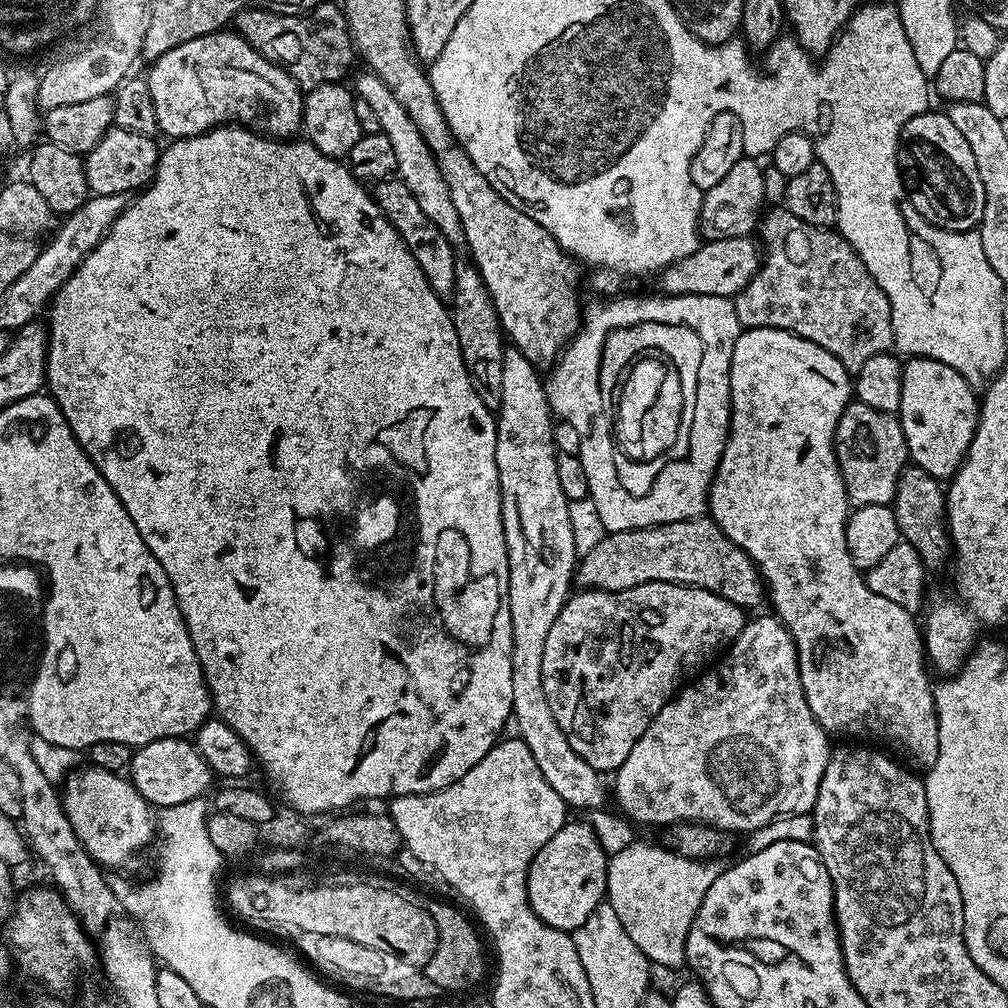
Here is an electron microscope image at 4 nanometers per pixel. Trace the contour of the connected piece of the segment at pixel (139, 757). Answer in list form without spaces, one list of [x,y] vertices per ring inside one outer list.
[[[178,736],[158,738],[154,742],[139,745],[132,753],[132,765],[128,767],[127,775],[138,794],[142,794],[142,798],[146,798],[146,802],[157,809],[199,800],[208,787],[213,787],[214,781],[214,774],[209,770],[208,763],[201,758],[195,743]]]

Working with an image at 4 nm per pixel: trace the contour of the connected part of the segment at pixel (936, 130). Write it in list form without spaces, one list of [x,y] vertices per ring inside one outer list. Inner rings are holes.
[[[929,110],[910,118],[900,131],[900,145],[896,151],[896,161],[900,164],[900,176],[904,179],[904,189],[908,191],[908,201],[934,226],[945,228],[948,232],[971,232],[979,229],[986,194],[982,190],[982,178],[978,178],[978,165],[970,150],[970,142],[962,138],[950,122],[947,111]]]

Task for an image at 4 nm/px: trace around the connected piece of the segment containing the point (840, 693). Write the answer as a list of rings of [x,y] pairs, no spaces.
[[[777,328],[743,329],[734,342],[734,354],[730,358],[732,413],[728,423],[728,440],[724,444],[722,458],[718,462],[708,491],[707,511],[712,521],[722,530],[722,534],[726,534],[730,542],[737,544],[755,562],[756,569],[764,577],[767,603],[769,605],[772,603],[771,611],[776,619],[784,623],[792,636],[792,641],[796,643],[798,670],[802,678],[802,690],[810,706],[810,714],[814,714],[814,718],[824,727],[824,731],[833,737],[853,736],[856,739],[853,741],[867,742],[869,745],[887,750],[893,757],[906,762],[909,769],[927,770],[934,766],[938,758],[938,718],[934,684],[933,681],[928,681],[929,669],[926,667],[921,625],[913,613],[902,610],[902,606],[890,602],[890,598],[882,598],[882,594],[874,594],[874,590],[870,590],[865,573],[854,566],[850,550],[846,550],[846,522],[850,505],[840,467],[836,461],[836,427],[838,418],[842,418],[842,410],[846,410],[853,396],[854,380],[848,368],[842,366],[842,362],[838,362],[838,358],[834,358],[830,350],[822,350],[818,342],[810,342],[806,338],[795,336],[793,332]]]

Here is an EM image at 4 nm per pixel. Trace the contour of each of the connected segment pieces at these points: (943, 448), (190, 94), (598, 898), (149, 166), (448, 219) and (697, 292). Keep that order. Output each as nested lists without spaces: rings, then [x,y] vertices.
[[[913,356],[905,359],[903,366],[902,402],[898,415],[906,434],[909,461],[936,480],[951,481],[976,433],[980,417],[977,393],[975,396],[973,385],[968,384],[958,370],[946,366],[946,362]]]
[[[235,30],[211,32],[205,36],[190,38],[190,42],[182,42],[182,46],[165,47],[160,57],[151,61],[149,68],[152,69],[146,72],[146,79],[150,98],[154,102],[156,126],[172,140],[200,136],[221,126],[247,126],[253,132],[273,138],[292,138],[301,131],[305,93],[296,84],[291,71],[267,60]]]
[[[566,822],[558,834],[554,834],[554,838],[550,838],[550,842],[538,850],[534,862],[530,862],[528,901],[534,914],[538,914],[546,926],[573,933],[605,899],[609,859],[608,853],[602,850],[591,823]]]
[[[111,127],[92,150],[83,157],[84,173],[91,195],[136,194],[152,183],[156,175],[156,163],[160,161],[161,149],[151,136],[134,134],[125,128]]]
[[[363,70],[352,81],[352,88],[355,95],[362,101],[369,103],[370,110],[377,115],[380,131],[386,134],[393,145],[395,154],[395,173],[418,201],[418,206],[425,212],[426,218],[430,218],[446,238],[453,248],[463,249],[467,243],[465,240],[465,230],[462,228],[462,220],[458,215],[458,210],[454,207],[454,201],[451,199],[450,188],[446,185],[445,178],[438,168],[437,160],[433,156],[433,152],[426,144],[422,134],[418,131],[418,126],[414,124],[414,120],[410,118],[410,114],[406,113],[405,107],[398,102],[393,92],[377,75],[371,70]]]
[[[751,235],[701,243],[694,254],[675,260],[659,273],[659,291],[666,296],[727,296],[735,298],[754,278],[762,263],[762,248]]]

